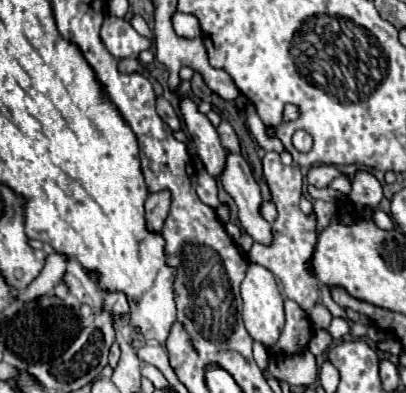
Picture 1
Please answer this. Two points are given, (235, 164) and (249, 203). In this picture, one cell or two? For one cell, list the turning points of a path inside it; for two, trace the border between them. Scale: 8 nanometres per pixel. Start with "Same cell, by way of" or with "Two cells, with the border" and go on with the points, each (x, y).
Same cell, by way of (250, 202)

